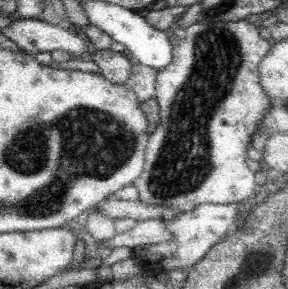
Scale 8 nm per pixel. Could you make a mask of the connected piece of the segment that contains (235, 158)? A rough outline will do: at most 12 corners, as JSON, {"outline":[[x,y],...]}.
{"outline":[[248,21],[201,22],[156,79],[139,201],[190,212],[259,188],[272,110]]}

